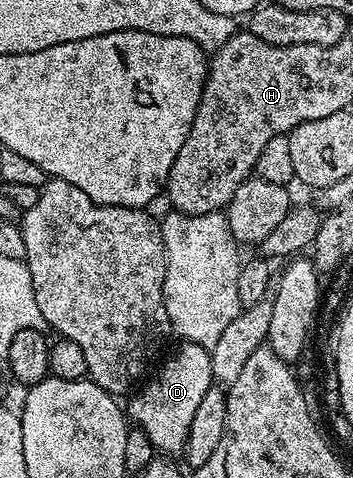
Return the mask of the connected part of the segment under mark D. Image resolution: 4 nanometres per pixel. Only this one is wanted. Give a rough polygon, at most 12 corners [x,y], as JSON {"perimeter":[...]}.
{"perimeter":[[181,342],[126,413],[159,454],[181,454],[214,380],[209,350]]}

